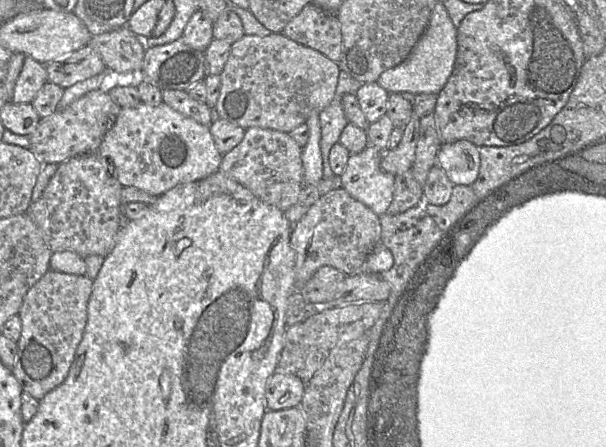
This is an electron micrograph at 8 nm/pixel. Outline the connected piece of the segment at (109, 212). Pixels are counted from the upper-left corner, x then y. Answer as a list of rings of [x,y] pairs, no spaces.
[[[98,152],[74,156],[58,165],[41,197],[36,202],[31,202],[27,213],[41,231],[52,253],[72,251],[83,258],[89,255],[105,257],[114,248],[117,233],[124,223],[122,188],[108,160]]]

